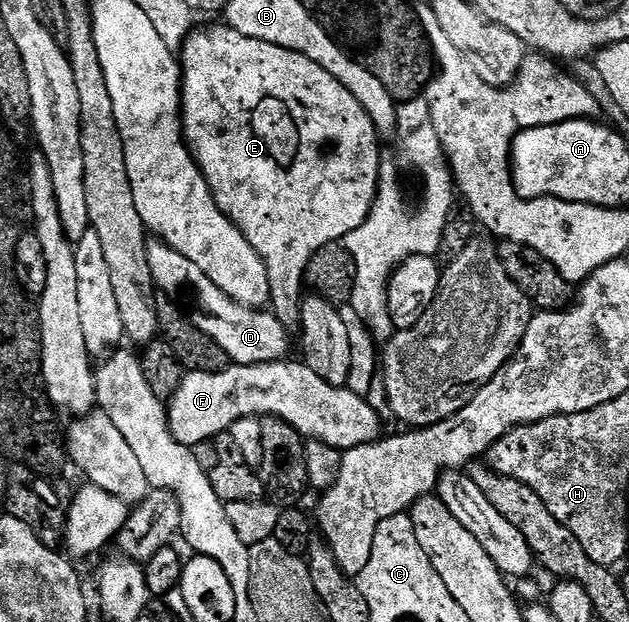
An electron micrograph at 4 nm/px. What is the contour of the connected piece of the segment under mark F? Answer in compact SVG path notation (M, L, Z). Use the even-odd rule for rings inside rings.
M285 359L271 361L270 363L258 363L257 365L229 364L227 369L217 373L185 372L180 378L180 386L172 399L167 402L168 429L172 432L178 443L189 447L195 447L211 442L220 433L227 433L236 420L243 417L277 417L290 427L299 431L300 436L313 441L321 441L338 450L353 449L359 445L365 445L371 441L379 441L380 421L377 410L368 404L365 398L351 392L347 387L337 387L326 383L310 367L299 360Z

